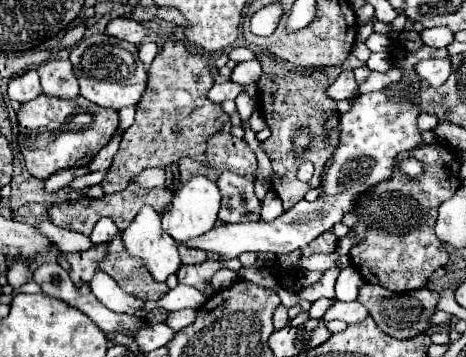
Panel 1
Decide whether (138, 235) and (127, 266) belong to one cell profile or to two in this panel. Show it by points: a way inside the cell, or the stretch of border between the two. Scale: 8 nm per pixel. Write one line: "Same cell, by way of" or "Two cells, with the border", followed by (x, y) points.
Two cells, with the border (126, 251), (130, 253), (131, 256), (139, 257), (142, 260), (144, 267), (150, 272), (150, 275), (157, 282), (166, 282)

